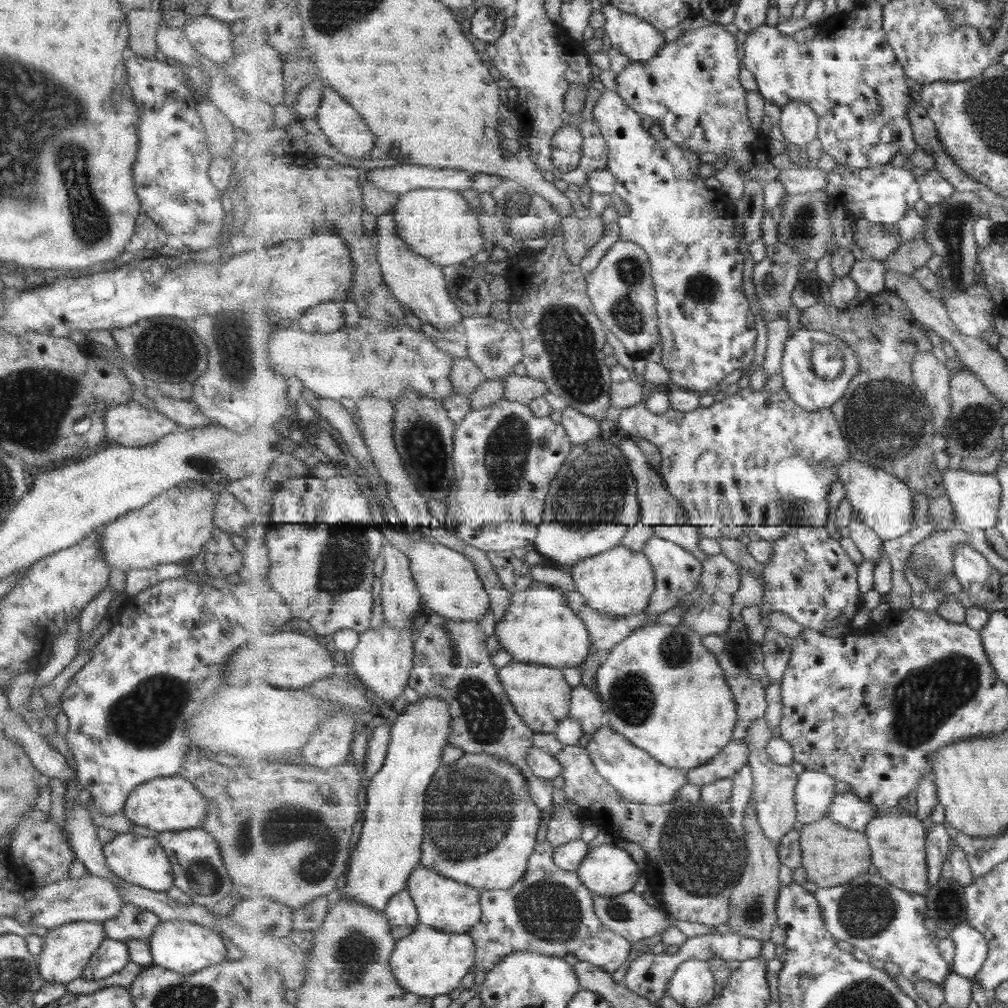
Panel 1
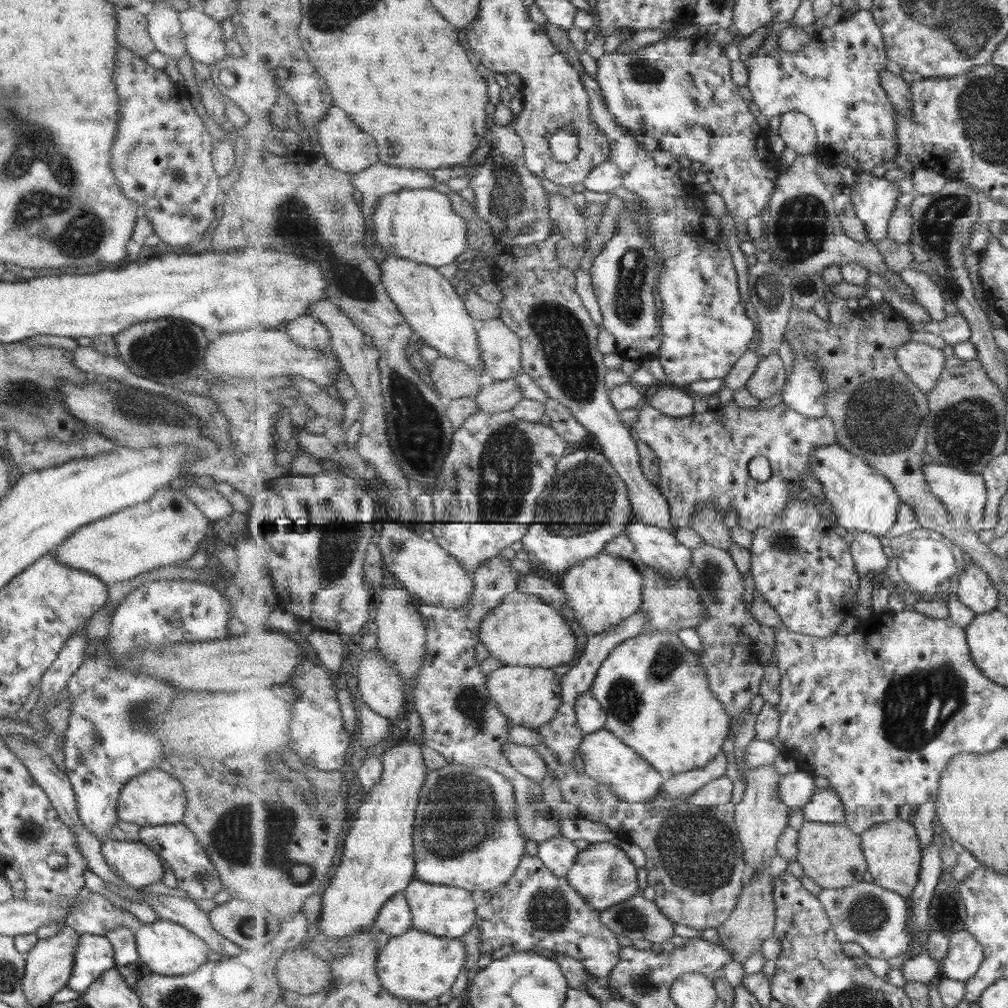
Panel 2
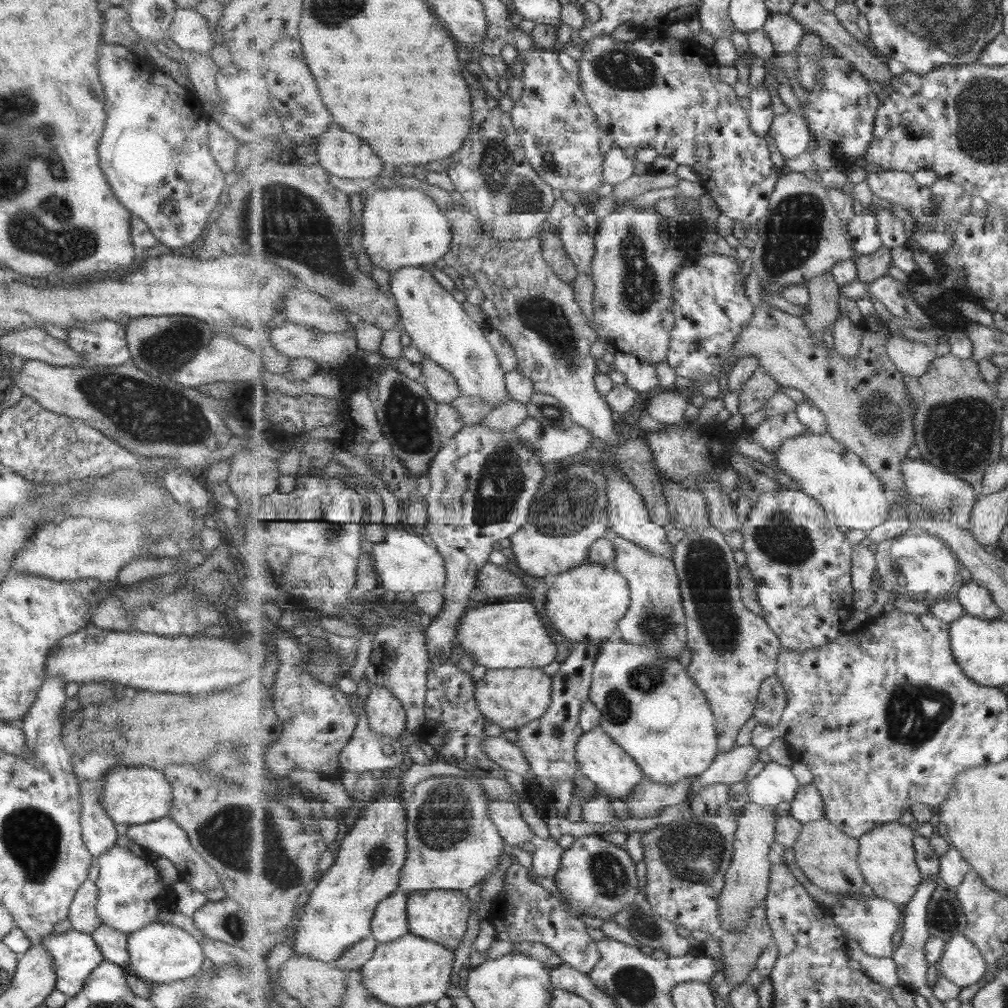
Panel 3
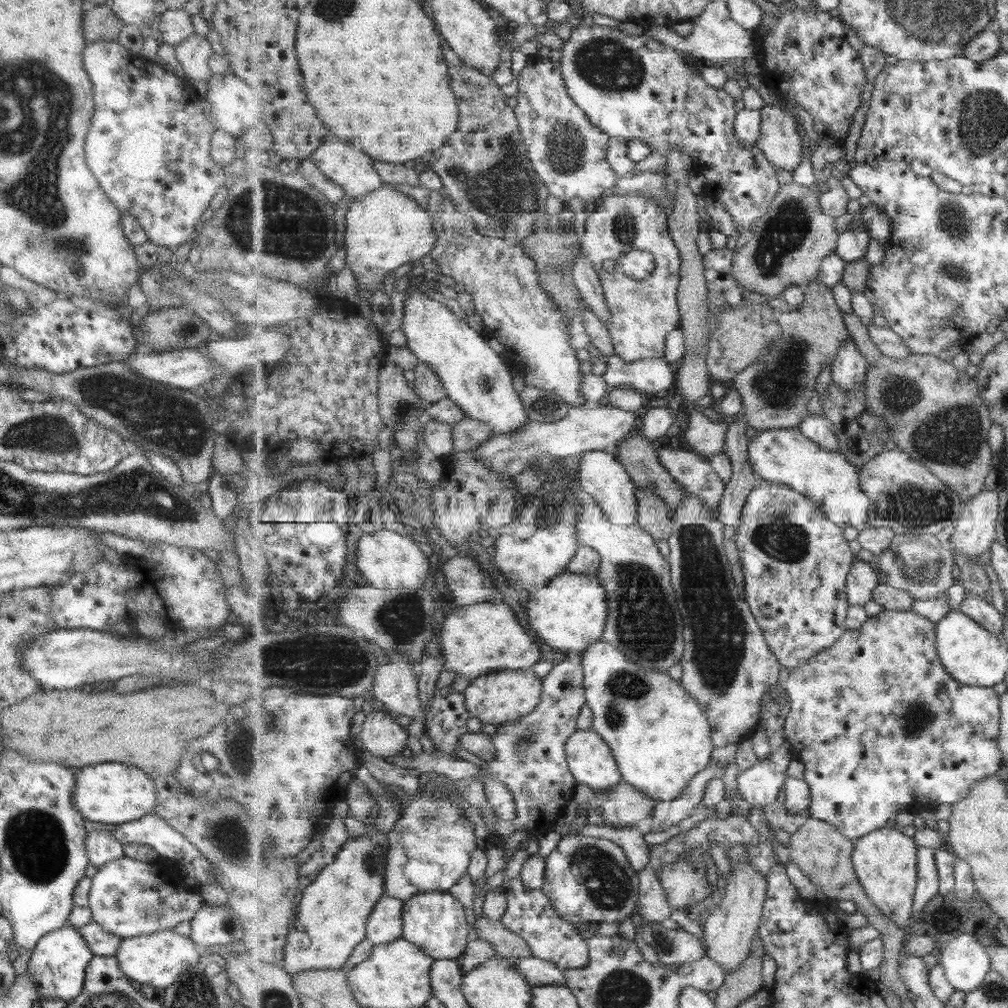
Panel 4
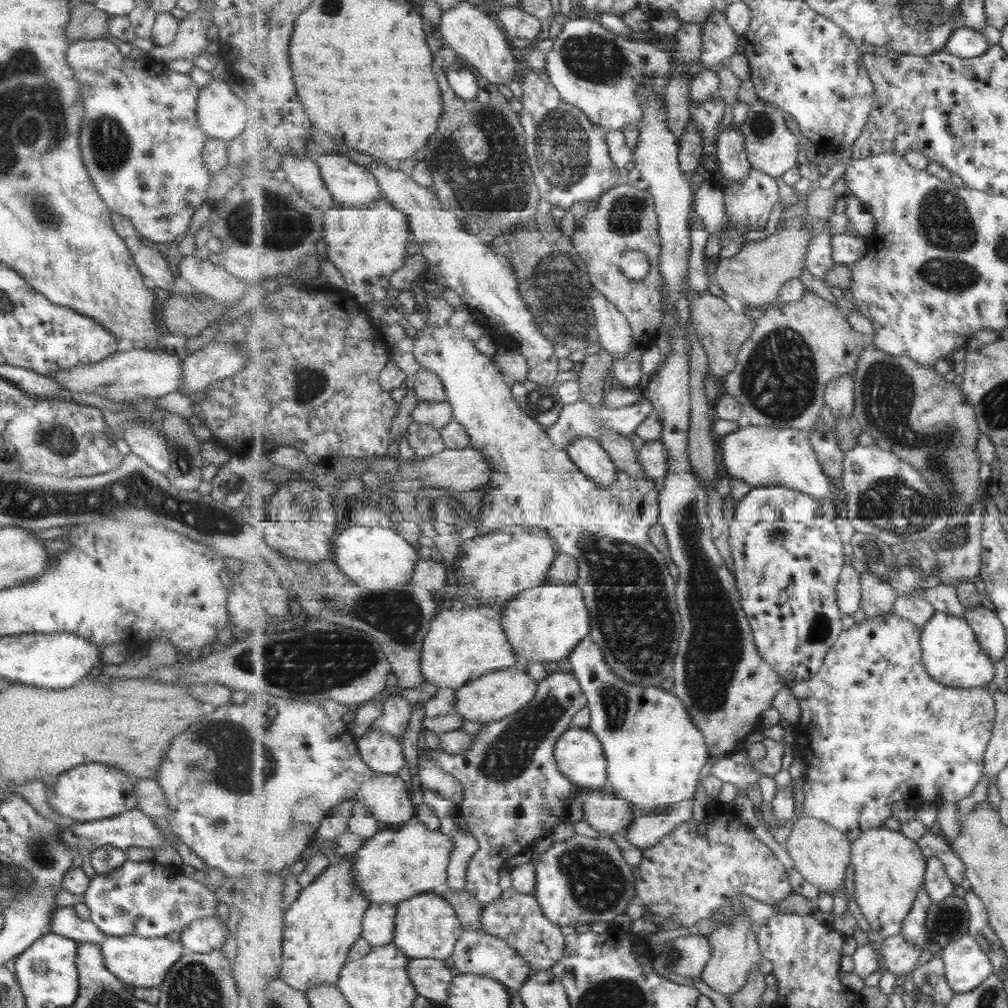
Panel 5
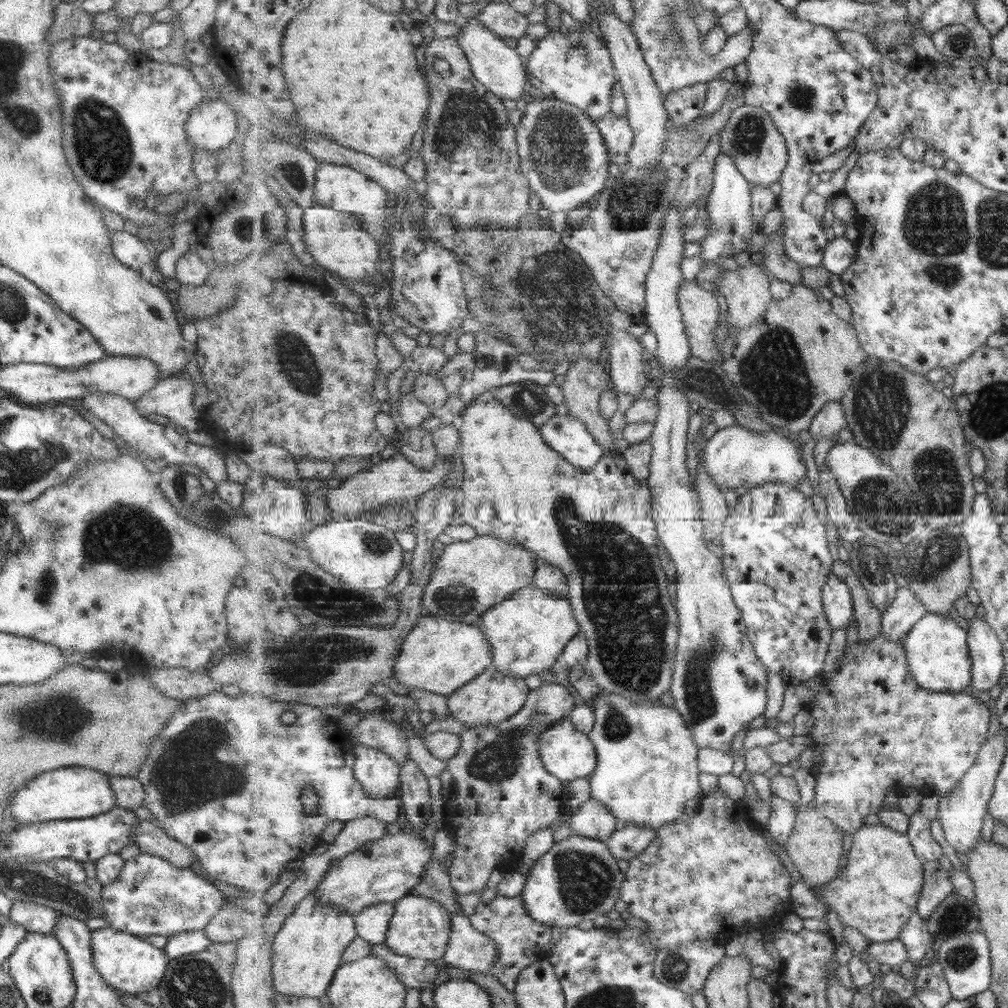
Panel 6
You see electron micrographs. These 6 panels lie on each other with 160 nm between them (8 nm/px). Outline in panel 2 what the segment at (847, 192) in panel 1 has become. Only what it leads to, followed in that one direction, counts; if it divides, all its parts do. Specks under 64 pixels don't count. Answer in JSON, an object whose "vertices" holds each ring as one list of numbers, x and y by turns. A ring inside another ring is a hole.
{"vertices":[[869,171,857,175,858,181,847,190,851,204,865,223,869,239,883,241,888,238,891,215,899,202,907,197,900,192,897,182,891,183,884,176,873,177]]}

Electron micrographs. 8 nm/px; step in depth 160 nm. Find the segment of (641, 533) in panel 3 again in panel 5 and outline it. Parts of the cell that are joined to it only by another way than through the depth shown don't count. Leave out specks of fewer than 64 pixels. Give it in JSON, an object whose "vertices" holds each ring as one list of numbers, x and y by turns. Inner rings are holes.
{"vertices":[[575,437,566,446,566,451,591,480,610,487,618,479,616,474,619,468,600,441,589,437]]}

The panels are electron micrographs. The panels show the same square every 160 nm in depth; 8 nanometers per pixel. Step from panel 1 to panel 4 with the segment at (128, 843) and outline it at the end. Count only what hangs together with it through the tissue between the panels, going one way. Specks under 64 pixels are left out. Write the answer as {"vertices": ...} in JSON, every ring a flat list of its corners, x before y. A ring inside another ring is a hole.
{"vertices":[[123,856,105,863,90,878,87,907,93,921,109,934,114,934,122,939,173,929,179,922,191,921,195,911,203,904,205,902,199,893,195,893,193,890,189,892,185,887,179,886,177,882,171,883,171,876,167,876,161,868,155,868,149,863,138,862]]}

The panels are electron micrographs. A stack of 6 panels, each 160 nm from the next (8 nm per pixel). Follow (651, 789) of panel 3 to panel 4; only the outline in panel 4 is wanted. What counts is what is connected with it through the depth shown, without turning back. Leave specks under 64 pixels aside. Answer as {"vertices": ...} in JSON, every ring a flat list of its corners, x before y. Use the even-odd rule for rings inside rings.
{"vertices":[[625,781,606,792,597,792,586,784,578,783,574,801,577,805,588,802,588,806,598,808,605,824,617,828,644,826,653,817,658,803]]}

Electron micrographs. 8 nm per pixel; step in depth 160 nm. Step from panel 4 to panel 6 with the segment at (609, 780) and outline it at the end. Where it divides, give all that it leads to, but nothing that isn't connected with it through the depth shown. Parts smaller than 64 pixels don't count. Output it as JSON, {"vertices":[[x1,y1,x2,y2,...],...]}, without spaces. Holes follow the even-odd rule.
{"vertices":[[569,719,557,722,555,726,543,732,540,742,540,755,547,770,565,783,570,783,576,778,590,778,598,765,598,750,588,734,577,730]]}

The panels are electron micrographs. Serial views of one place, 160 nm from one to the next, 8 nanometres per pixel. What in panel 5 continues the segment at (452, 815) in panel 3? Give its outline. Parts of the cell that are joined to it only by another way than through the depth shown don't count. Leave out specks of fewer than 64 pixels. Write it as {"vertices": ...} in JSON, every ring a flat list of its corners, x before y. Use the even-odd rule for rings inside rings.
{"vertices":[[416,816,400,826,383,826,375,836,368,838,355,853,357,860,352,874,362,894,371,902,398,905,401,901,436,892,446,886,453,847,453,839,448,834,429,830]]}

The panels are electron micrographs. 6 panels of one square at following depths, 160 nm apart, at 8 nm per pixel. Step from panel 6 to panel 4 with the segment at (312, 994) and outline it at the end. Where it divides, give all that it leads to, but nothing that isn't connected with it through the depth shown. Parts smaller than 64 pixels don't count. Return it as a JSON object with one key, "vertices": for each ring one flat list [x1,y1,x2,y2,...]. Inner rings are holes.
{"vertices":[[389,832,366,833,365,836,351,838,338,852,335,863,322,868,316,879,307,885,302,892,302,899,297,906,297,914,292,929,306,932,310,945,306,948,295,948,287,944,283,967,289,974,299,974,311,970,346,969,347,961,354,953,355,947,367,940,366,924,374,906,385,896,385,873,387,851,390,849]]}

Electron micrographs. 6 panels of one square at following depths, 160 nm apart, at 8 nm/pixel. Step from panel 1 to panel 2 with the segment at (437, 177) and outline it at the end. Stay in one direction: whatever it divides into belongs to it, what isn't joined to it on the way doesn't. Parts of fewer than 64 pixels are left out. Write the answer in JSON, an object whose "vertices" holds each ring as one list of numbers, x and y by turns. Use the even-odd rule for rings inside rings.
{"vertices":[[381,162,357,173,352,181,356,190,363,192,365,200,373,202,386,194,405,189,431,189,435,184,435,178,425,170,393,167]]}

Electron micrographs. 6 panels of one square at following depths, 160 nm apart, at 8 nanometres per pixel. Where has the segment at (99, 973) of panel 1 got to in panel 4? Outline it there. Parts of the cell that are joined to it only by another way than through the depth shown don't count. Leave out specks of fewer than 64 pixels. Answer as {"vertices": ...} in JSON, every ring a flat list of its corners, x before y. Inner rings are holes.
{"vertices":[[63,926,44,934,35,943,26,963,26,972,36,986,38,999,59,998,68,1003,79,996,83,988,84,970,92,956,89,947,72,926]]}

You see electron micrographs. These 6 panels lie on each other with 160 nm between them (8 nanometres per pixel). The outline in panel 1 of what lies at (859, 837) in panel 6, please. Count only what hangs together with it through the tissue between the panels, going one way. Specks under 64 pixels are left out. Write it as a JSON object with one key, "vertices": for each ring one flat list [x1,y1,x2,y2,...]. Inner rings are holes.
{"vertices":[[895,806,887,814,871,819,865,833,873,852,872,863,885,880,911,892,925,894,931,890,926,851,928,829,923,826,917,814,910,816,908,808]]}

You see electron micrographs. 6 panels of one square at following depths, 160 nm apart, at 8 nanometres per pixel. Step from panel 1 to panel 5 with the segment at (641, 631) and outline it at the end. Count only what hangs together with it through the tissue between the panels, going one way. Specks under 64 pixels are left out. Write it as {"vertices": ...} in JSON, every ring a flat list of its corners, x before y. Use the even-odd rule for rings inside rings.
{"vertices":[[589,636,575,646,568,660,572,666,571,672,587,695,587,707,592,717,589,730,598,735,603,743,608,764,608,788,614,795,632,802,639,814,643,815,666,812,677,802,695,798,703,766,711,754,703,730,693,723,683,701,671,690,664,690,660,686,637,686,621,678,612,671,603,651]]}

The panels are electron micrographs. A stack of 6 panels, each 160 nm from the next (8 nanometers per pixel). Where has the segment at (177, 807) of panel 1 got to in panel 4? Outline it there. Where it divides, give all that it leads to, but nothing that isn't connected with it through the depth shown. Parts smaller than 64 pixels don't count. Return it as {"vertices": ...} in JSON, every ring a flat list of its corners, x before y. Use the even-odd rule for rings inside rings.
{"vertices":[[100,762,82,766,74,772,72,805,84,820,118,825,151,813,154,804,155,789,152,778,134,766,118,762]]}

